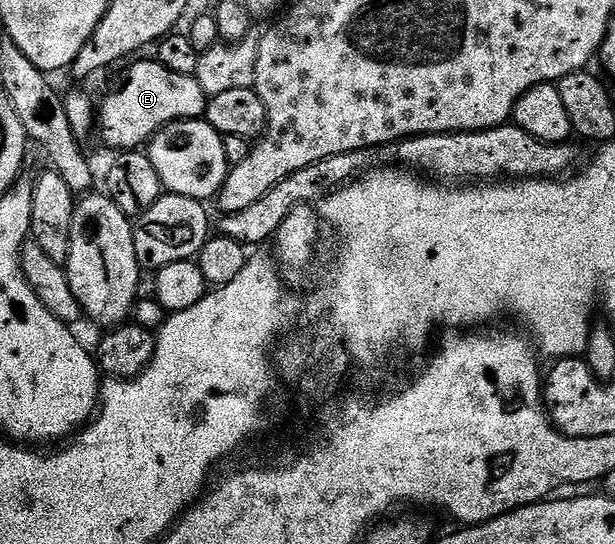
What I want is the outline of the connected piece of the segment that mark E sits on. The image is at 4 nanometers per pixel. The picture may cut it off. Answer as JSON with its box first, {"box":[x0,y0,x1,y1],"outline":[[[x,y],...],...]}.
{"box":[97,59,209,150],"outline":[[[136,59],[123,85],[104,98],[97,108],[97,132],[114,150],[139,150],[152,136],[174,120],[197,120],[206,113],[209,95],[194,76],[173,74],[158,59]]]}

